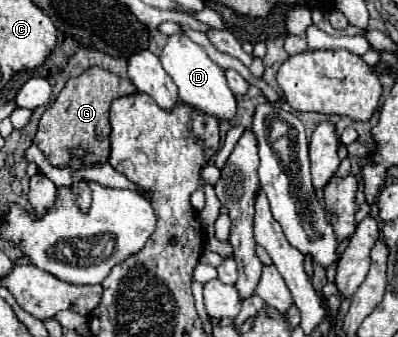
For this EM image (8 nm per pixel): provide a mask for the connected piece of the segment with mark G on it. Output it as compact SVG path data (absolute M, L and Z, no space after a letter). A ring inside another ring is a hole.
M89 68L81 76L71 78L65 88L59 92L57 100L51 104L51 108L45 110L45 114L39 120L39 130L33 138L35 146L45 154L45 158L53 166L67 166L73 158L73 150L85 150L87 156L83 162L87 166L91 164L103 164L109 160L109 108L115 98L119 98L119 76L115 76L109 70L103 68Z

